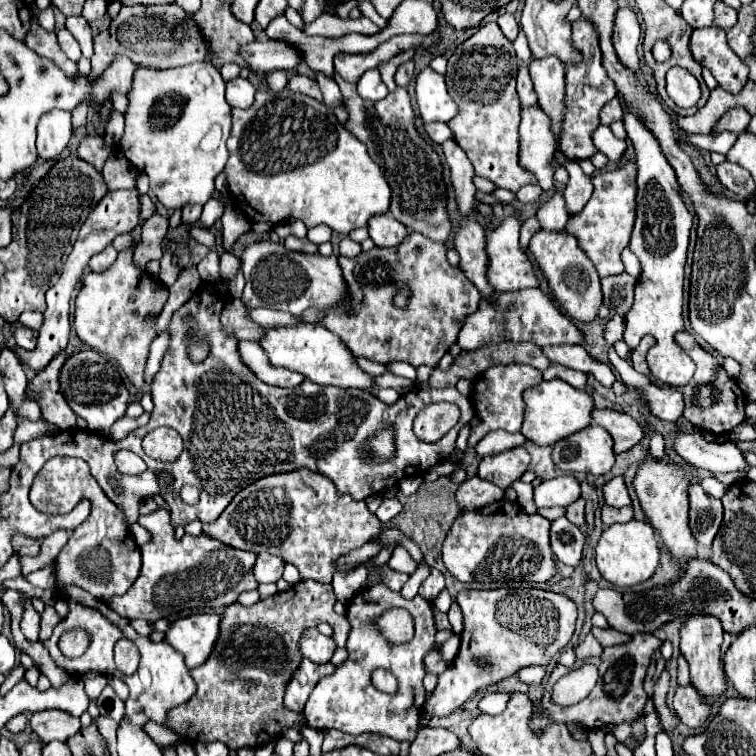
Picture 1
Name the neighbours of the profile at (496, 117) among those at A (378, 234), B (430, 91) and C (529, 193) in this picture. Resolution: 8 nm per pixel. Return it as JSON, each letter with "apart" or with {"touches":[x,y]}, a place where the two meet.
{"A":"apart","B":{"touches":[451,97]},"C":{"touches":[524,185]}}

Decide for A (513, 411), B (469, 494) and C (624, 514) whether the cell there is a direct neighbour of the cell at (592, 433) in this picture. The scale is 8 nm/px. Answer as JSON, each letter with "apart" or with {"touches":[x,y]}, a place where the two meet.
{"A":"apart","B":"apart","C":"apart"}

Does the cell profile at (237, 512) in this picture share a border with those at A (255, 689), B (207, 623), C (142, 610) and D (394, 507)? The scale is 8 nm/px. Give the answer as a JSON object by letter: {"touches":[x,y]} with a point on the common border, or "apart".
{"A":{"touches":[316,581]},"B":"apart","C":{"touches":[229,545]},"D":{"touches":[378,519]}}

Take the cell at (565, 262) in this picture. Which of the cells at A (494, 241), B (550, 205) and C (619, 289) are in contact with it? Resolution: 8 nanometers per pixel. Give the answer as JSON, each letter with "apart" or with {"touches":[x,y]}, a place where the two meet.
{"A":{"touches":[531,257]},"B":{"touches":[552,230]},"C":{"touches":[601,291]}}

